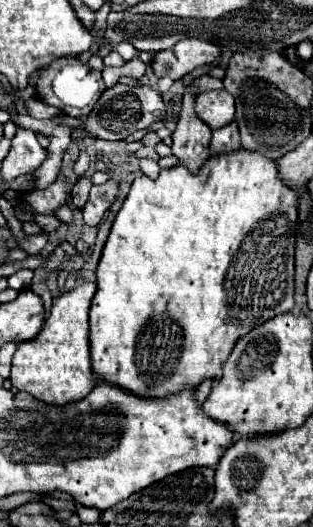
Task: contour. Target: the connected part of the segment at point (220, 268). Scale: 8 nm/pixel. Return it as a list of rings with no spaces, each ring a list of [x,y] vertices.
[[[231,151],[211,155],[199,173],[191,173],[183,163],[161,169],[157,179],[141,175],[133,181],[129,195],[125,197],[109,239],[105,243],[99,267],[97,267],[97,293],[91,303],[89,325],[91,325],[91,359],[93,371],[101,381],[115,383],[127,391],[143,397],[167,397],[179,393],[185,387],[197,387],[203,379],[217,379],[221,363],[229,357],[235,341],[249,333],[255,325],[269,321],[279,313],[293,309],[293,261],[295,261],[295,225],[297,225],[297,193],[279,177],[279,169],[273,159],[267,159],[259,151]]]

